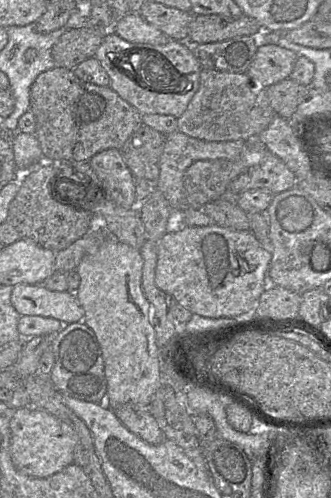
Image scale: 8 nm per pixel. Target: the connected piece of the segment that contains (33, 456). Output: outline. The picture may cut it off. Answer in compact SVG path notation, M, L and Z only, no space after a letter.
M32 406L15 409L10 421L10 430L11 458L20 473L30 477L46 478L73 464L75 432L50 413Z

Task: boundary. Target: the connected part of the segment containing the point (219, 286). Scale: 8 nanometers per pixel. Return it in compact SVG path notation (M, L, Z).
M219 225L205 227L181 226L170 230L157 243L155 284L193 314L207 318L236 317L253 311L269 285L268 269L272 254L250 231L238 231Z

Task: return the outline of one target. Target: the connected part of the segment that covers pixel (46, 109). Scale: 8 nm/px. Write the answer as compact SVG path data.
M55 67L45 71L36 78L30 89L30 111L33 113L36 120L36 130L34 135L39 141L43 153L43 160L47 163L89 162L91 158L102 151L108 149L120 150L128 138L144 125L141 113L127 101L122 99L110 86L98 86L93 83L84 82L75 75L73 70L62 67Z

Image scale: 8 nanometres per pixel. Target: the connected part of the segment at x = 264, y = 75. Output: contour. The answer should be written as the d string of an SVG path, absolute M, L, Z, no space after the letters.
M260 43L246 74L266 89L290 78L298 55L276 44Z

